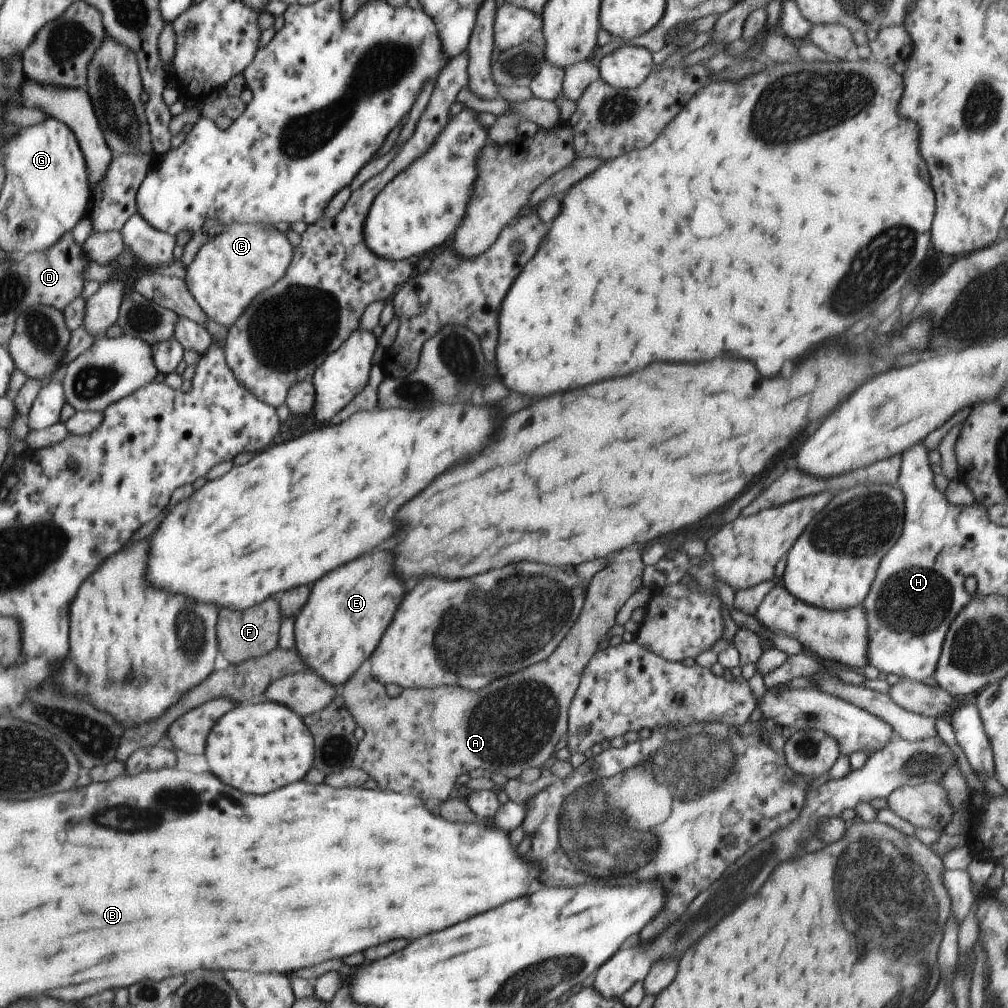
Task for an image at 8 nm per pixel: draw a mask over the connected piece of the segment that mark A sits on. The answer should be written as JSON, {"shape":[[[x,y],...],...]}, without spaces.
{"shape":[[[620,550],[612,554],[608,566],[592,578],[587,587],[586,598],[578,618],[556,646],[554,652],[540,662],[514,672],[512,676],[500,678],[490,688],[482,692],[472,692],[464,688],[434,688],[434,690],[403,689],[398,698],[388,698],[386,687],[370,674],[370,662],[366,660],[358,670],[343,684],[342,694],[348,714],[363,728],[365,735],[359,741],[353,757],[352,768],[364,768],[376,782],[380,790],[410,790],[420,796],[428,808],[436,808],[442,800],[450,796],[458,776],[475,768],[500,773],[508,778],[505,792],[516,804],[526,803],[536,792],[526,788],[518,781],[518,776],[528,768],[540,768],[546,774],[546,762],[555,751],[558,741],[567,734],[567,712],[579,686],[582,672],[588,661],[598,651],[600,641],[604,639],[614,624],[616,614],[632,594],[643,587],[642,554],[638,550]]]}

